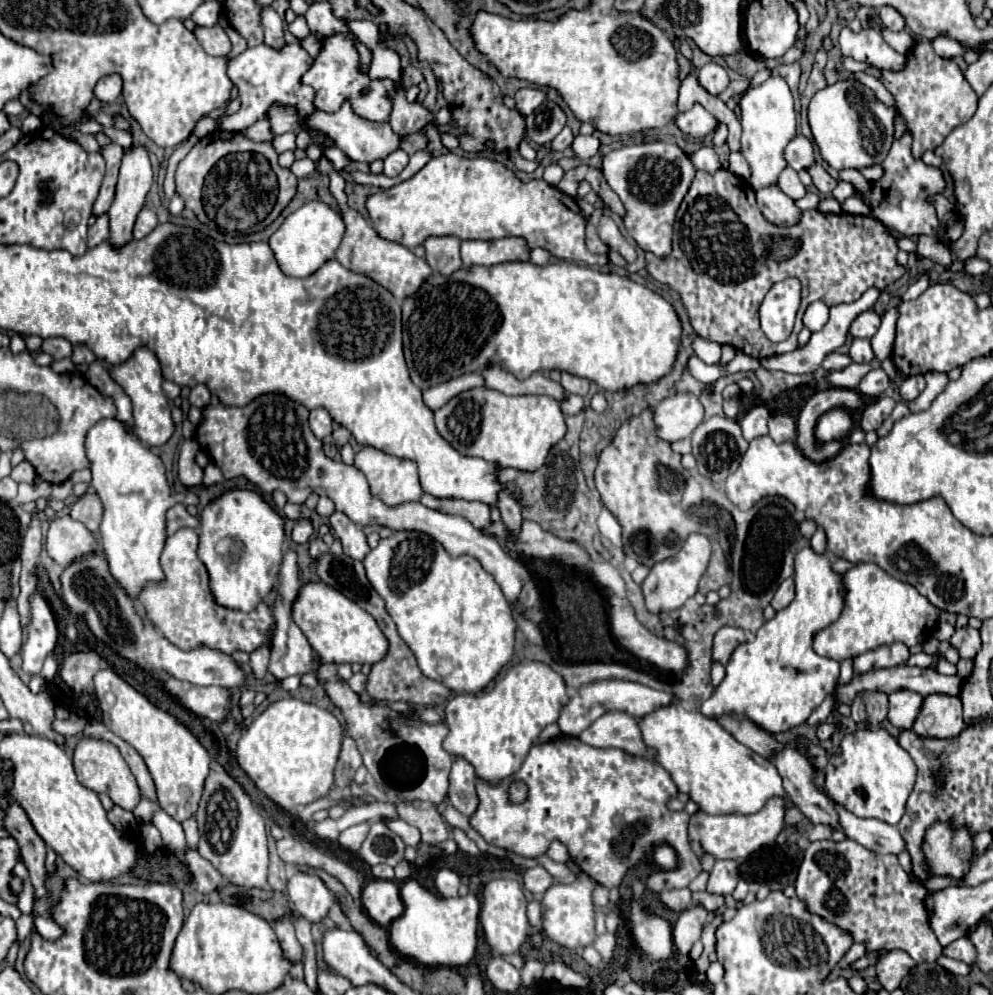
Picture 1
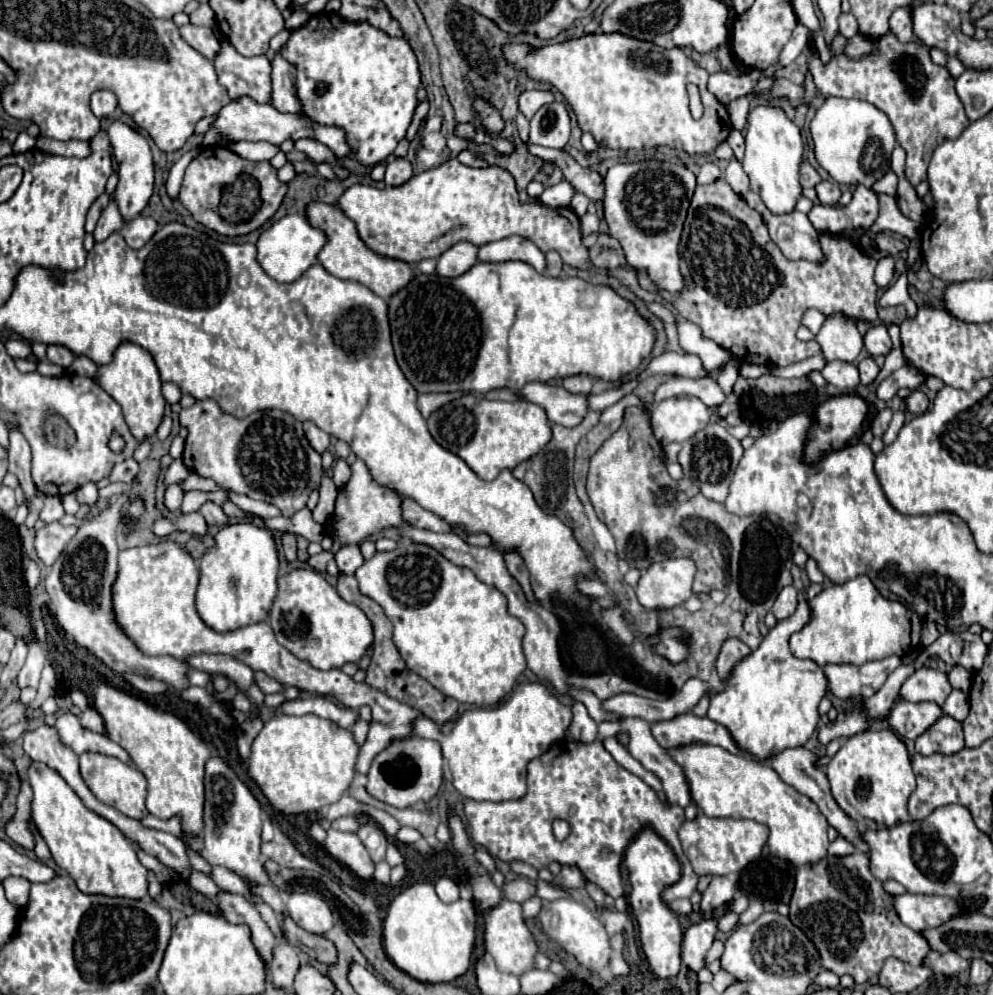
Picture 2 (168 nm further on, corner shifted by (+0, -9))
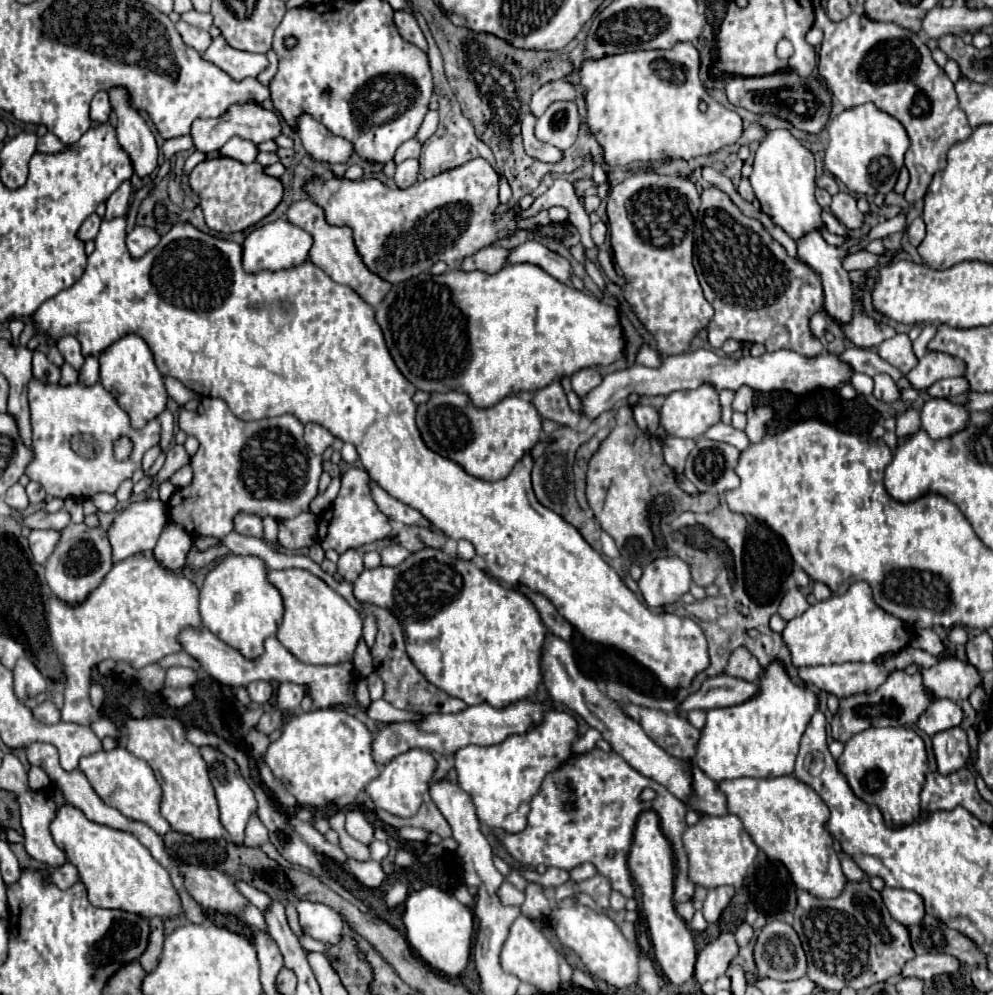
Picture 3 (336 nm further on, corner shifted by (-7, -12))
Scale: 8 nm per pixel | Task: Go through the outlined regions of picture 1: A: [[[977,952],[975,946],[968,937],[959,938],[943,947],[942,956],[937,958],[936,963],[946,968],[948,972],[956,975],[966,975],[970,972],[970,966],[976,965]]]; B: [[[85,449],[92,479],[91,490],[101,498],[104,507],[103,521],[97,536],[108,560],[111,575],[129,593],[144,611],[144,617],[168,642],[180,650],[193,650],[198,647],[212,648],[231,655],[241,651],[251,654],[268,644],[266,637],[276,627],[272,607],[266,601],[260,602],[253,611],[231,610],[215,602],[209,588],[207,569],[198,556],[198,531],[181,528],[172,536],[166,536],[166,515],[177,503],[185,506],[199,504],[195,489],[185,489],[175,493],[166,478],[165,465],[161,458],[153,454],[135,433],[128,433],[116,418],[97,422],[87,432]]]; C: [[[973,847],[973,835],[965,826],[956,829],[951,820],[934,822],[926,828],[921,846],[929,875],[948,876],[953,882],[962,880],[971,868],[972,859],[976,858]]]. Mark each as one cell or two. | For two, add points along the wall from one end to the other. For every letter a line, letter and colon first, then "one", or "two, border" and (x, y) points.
A: two, border (942, 956), (947, 955), (962, 960), (969, 967)
B: two, border (166, 536), (159, 557), (163, 577), (148, 581), (139, 590), (136, 599)
C: one

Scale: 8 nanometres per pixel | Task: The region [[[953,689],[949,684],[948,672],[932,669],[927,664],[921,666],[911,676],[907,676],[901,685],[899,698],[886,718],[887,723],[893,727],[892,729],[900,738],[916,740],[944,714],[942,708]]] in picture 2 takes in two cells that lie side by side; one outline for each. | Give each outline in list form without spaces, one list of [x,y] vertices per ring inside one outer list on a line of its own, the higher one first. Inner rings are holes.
[[[925,664],[907,676],[901,685],[899,698],[910,702],[932,702],[943,708],[953,689],[949,684],[948,672],[932,669]]]
[[[898,698],[886,720],[900,738],[916,740],[943,714],[942,707],[936,706],[936,703]]]

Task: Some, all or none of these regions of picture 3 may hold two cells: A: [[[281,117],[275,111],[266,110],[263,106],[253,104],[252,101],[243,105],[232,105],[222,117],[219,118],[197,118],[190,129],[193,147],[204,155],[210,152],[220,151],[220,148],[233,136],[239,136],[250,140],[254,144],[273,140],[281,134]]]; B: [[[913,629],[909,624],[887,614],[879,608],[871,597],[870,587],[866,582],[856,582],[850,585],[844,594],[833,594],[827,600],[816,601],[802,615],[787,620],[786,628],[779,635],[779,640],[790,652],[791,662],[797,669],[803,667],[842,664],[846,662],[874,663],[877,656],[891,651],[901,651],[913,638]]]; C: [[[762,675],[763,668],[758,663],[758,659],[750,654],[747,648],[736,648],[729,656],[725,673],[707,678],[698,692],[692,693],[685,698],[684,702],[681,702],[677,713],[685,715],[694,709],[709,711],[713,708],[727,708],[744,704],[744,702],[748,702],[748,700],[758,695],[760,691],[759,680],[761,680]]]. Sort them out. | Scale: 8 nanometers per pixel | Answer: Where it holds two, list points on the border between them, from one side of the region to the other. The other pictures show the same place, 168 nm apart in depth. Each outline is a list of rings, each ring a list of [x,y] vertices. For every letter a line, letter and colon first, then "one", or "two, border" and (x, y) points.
A: one
B: one
C: two, border (724, 673), (741, 677), (748, 681), (758, 681)

